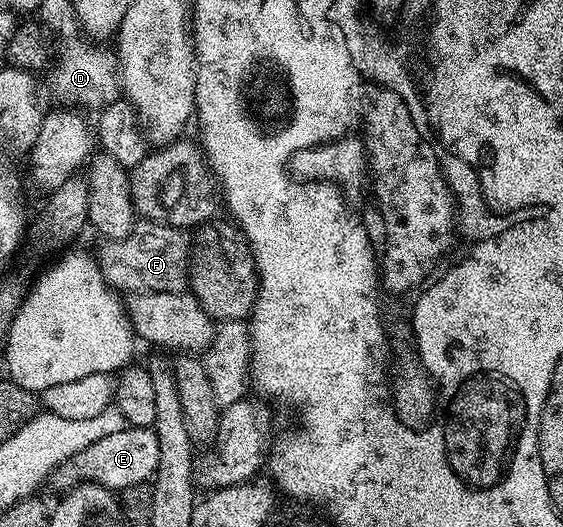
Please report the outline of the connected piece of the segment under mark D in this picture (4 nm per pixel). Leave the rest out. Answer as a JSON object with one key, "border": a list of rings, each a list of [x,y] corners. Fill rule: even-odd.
{"border":[[[71,35],[60,37],[59,43],[63,48],[60,51],[58,48],[57,58],[54,60],[55,68],[53,63],[46,72],[47,83],[51,86],[52,93],[63,102],[60,104],[74,105],[79,109],[87,109],[83,107],[102,109],[115,102],[121,95],[119,57],[112,48],[110,51],[105,47],[107,45],[96,45],[86,38],[83,39],[74,39]],[[58,55],[59,60],[57,60]]]}

